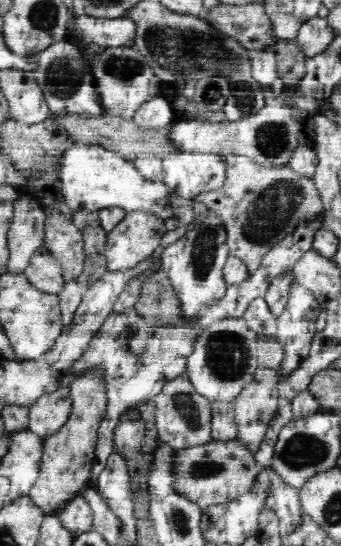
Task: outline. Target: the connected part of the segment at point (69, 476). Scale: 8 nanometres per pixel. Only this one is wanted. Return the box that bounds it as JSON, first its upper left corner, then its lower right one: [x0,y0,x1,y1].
[29,364,108,515]

